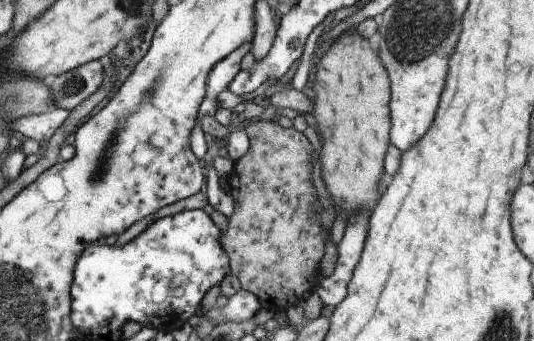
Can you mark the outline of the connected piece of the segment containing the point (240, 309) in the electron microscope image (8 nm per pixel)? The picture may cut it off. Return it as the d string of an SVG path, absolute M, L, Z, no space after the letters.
M241 288L240 291L228 297L224 307L218 307L215 304L208 311L201 310L200 313L210 323L221 321L239 323L250 320L258 312L258 307L260 307L258 299L252 293Z

